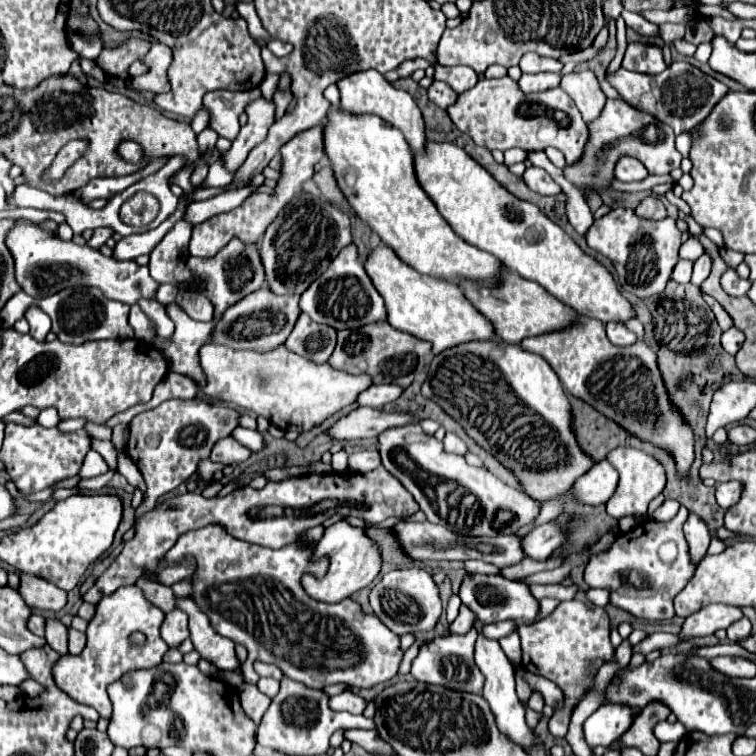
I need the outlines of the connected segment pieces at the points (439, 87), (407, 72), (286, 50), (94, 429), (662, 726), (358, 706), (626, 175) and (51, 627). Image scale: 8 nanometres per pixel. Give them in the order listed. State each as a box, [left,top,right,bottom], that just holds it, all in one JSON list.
[[428,81,458,109],[386,59,430,83],[268,39,292,57],[86,423,112,441],[654,721,686,743],[330,691,366,715],[614,157,648,181],[44,617,68,655]]

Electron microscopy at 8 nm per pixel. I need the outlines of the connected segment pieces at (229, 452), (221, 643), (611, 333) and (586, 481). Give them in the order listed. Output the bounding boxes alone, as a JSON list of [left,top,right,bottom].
[[210,437,250,465],[190,611,240,671],[606,323,636,345],[574,459,618,505]]

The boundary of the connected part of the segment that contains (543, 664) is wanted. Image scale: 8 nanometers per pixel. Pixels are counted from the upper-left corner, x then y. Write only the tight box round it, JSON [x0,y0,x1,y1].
[520,599,614,737]

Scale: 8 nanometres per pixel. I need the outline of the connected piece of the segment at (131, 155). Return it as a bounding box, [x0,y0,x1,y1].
[118,141,142,163]

